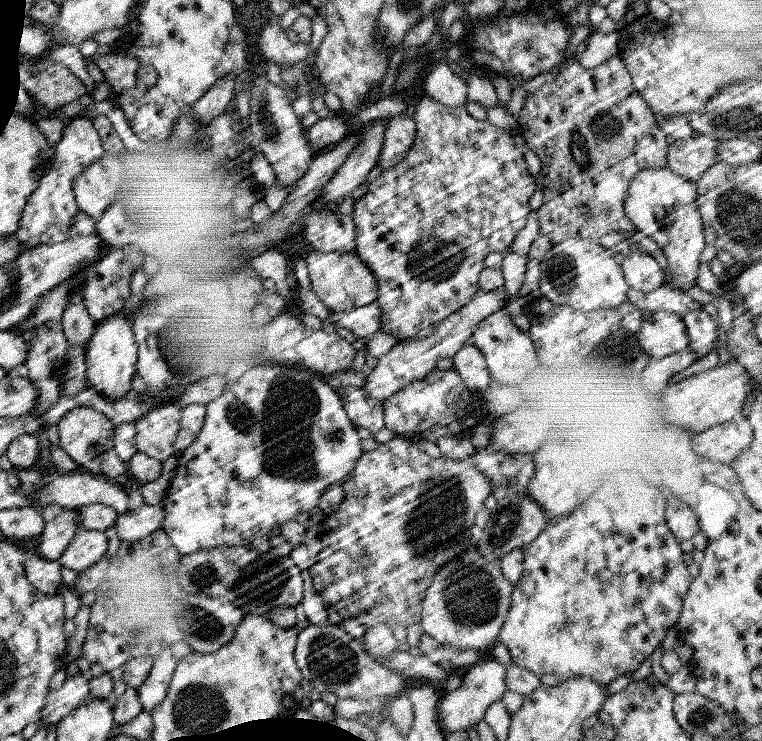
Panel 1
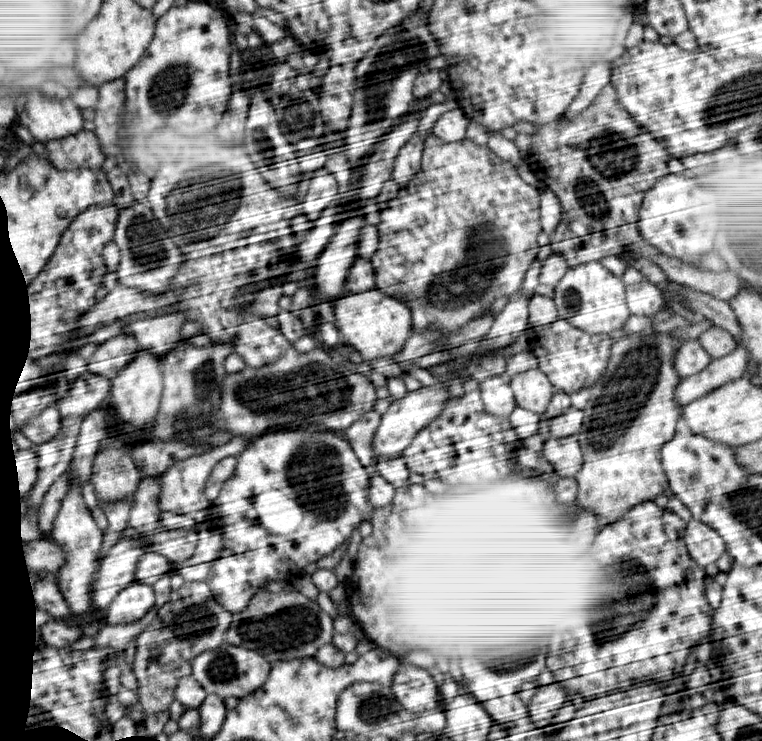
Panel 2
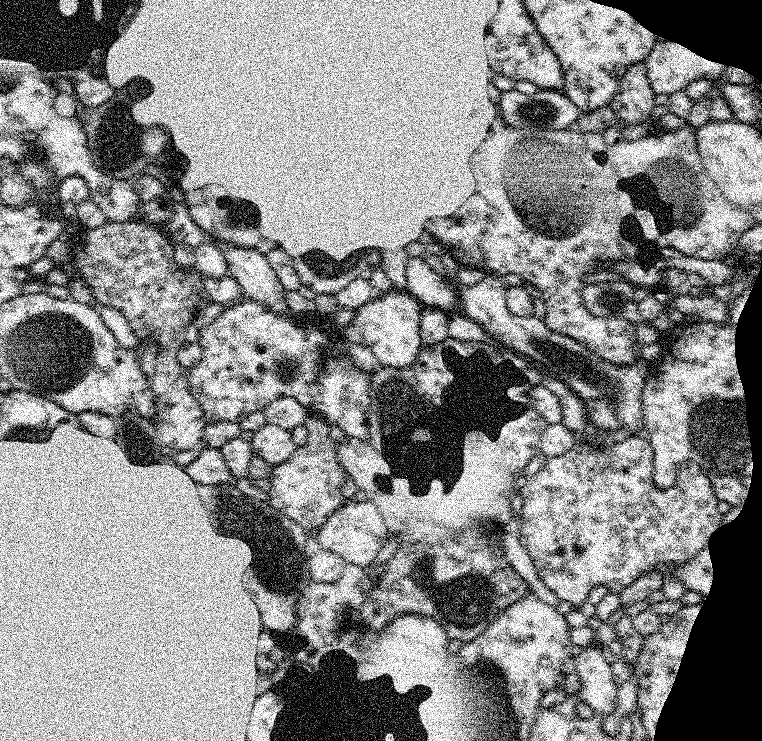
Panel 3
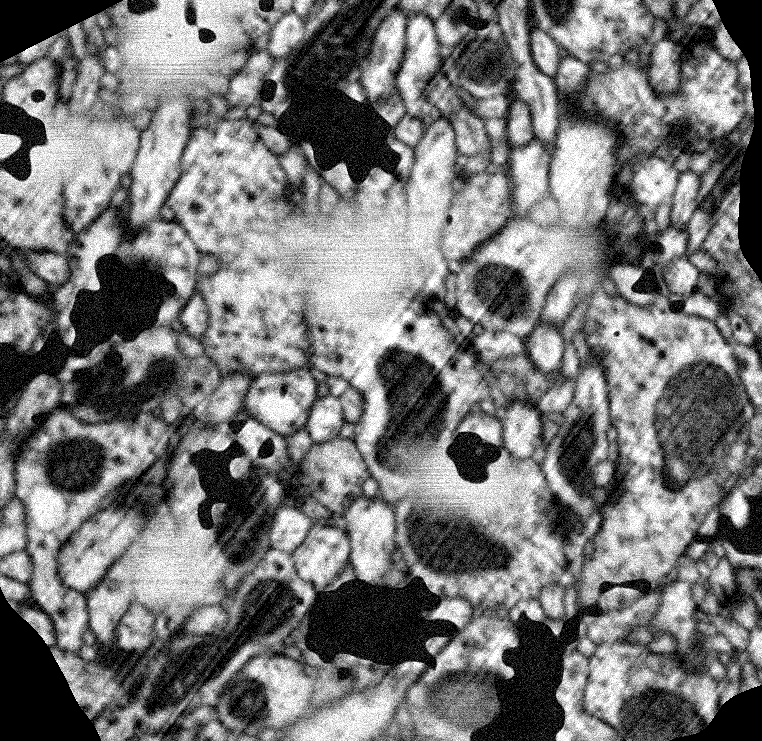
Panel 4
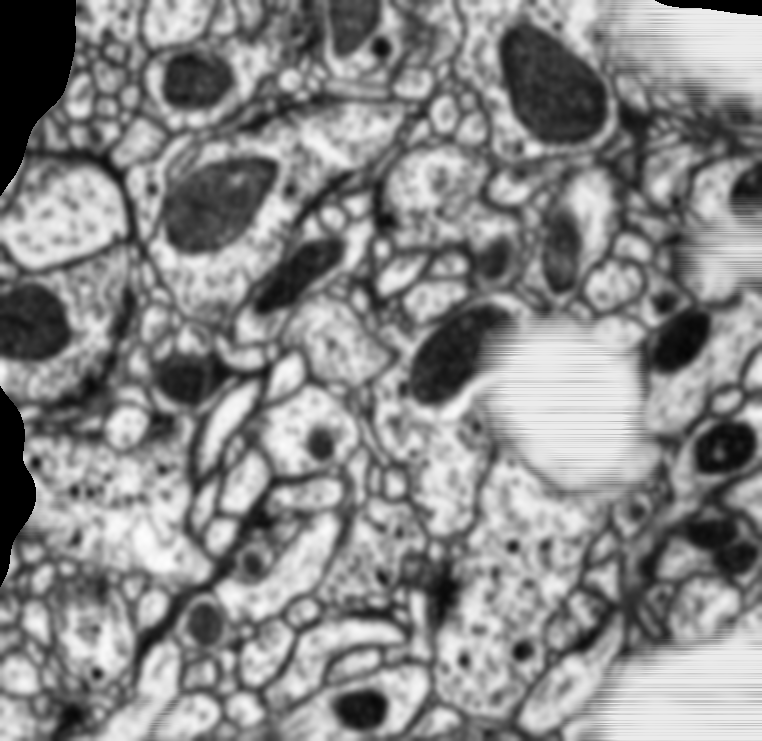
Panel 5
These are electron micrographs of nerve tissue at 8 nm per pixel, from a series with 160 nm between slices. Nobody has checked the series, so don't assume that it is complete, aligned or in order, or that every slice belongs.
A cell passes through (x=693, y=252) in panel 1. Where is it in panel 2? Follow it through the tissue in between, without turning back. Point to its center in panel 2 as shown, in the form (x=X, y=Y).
(x=680, y=218)

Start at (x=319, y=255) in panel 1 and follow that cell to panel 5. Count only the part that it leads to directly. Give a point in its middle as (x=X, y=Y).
(x=427, y=301)

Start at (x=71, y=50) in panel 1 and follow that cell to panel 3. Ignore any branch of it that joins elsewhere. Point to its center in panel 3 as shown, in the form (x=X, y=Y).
(x=672, y=64)

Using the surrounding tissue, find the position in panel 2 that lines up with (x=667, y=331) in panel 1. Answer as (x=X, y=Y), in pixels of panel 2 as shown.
(x=691, y=354)

